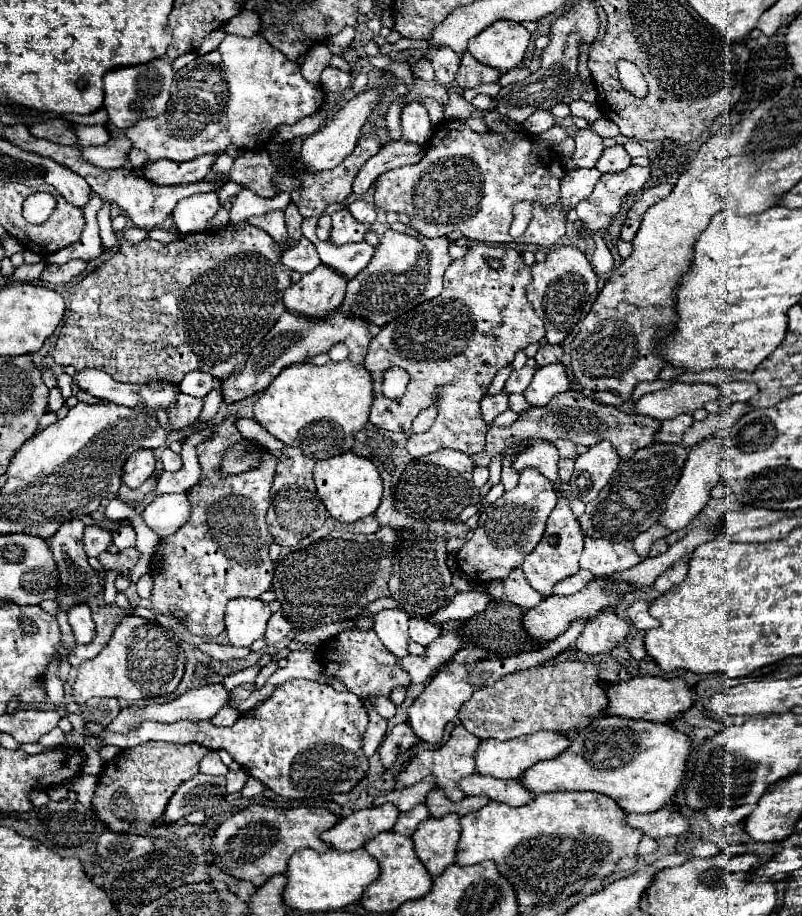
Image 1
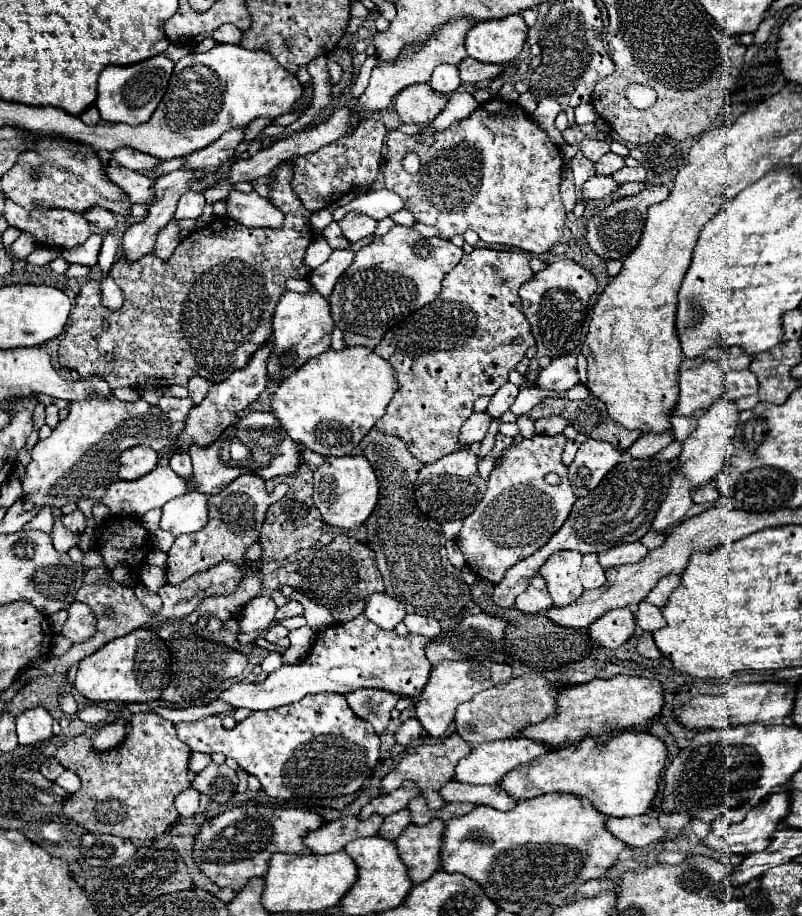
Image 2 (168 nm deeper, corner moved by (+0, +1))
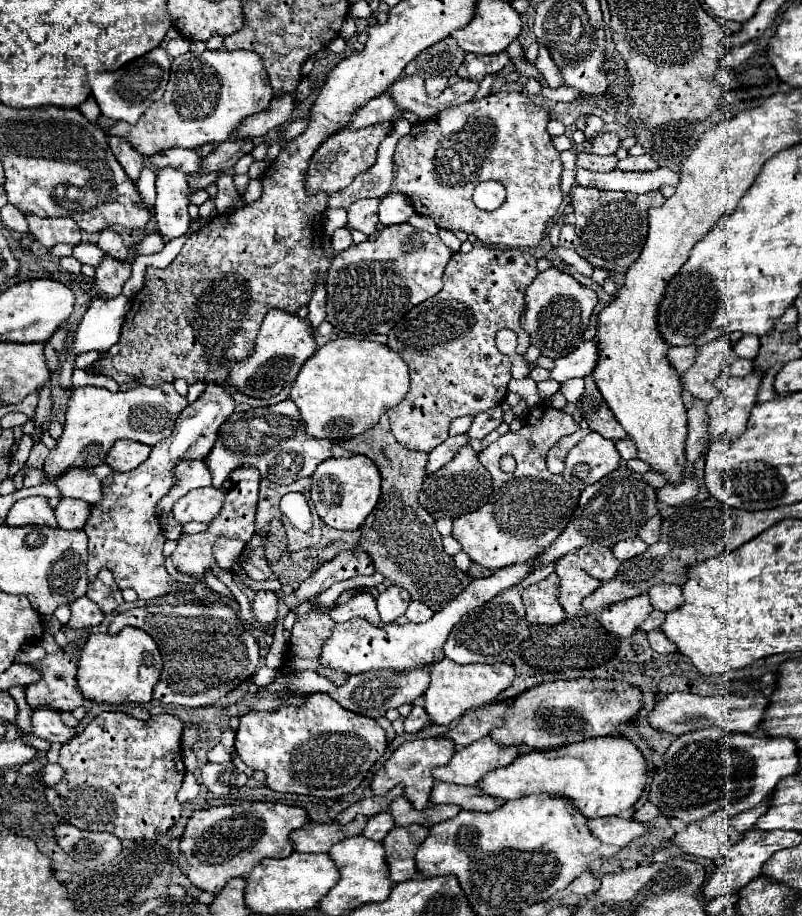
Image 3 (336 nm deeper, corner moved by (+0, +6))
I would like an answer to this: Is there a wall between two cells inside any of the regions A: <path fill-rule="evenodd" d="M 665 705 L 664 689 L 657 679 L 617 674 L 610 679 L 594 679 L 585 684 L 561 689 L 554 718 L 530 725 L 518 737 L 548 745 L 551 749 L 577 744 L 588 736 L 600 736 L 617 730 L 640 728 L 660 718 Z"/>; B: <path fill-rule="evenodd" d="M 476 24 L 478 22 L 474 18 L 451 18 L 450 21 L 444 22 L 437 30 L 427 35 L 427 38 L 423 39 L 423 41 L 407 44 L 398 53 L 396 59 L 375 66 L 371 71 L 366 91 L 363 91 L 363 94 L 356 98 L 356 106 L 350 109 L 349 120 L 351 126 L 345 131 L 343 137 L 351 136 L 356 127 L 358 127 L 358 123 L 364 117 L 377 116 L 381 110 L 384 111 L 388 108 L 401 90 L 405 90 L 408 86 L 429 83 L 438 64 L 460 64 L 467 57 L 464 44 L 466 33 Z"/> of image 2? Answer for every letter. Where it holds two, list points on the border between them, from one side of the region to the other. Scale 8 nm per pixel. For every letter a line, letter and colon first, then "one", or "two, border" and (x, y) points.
A: one
B: one

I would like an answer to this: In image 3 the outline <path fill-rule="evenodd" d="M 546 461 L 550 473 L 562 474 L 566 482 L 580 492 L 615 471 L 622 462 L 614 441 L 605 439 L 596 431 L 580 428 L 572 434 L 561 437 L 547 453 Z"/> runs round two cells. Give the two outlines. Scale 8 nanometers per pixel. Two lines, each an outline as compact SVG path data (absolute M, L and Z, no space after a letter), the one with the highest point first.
M577 429L576 432L561 437L558 442L550 449L550 452L546 456L546 466L548 471L553 474L561 474L565 468L565 459L568 455L570 449L574 448L575 445L578 445L582 441L583 437L586 437L586 434L589 432L589 429Z
M591 431L570 449L562 474L571 487L582 492L616 470L622 460L614 441Z

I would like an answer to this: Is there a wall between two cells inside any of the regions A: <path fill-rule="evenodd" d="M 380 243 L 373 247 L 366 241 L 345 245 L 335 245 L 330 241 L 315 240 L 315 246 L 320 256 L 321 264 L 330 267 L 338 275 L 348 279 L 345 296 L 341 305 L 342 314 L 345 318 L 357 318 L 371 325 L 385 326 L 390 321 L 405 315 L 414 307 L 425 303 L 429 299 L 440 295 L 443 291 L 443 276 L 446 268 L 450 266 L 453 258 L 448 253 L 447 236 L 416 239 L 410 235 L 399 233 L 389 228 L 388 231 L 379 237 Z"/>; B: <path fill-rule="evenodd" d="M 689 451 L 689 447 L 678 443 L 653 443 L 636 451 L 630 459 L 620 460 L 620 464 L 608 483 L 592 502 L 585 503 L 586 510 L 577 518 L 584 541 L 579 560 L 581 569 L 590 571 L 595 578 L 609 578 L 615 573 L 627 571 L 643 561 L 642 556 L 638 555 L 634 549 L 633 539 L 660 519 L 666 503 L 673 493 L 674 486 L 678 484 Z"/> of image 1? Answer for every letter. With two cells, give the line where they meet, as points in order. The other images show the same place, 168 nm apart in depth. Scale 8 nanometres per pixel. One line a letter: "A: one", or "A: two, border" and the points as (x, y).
A: two, border (375, 247), (370, 260), (348, 280)
B: two, border (583, 538), (600, 537), (612, 541), (632, 541)

